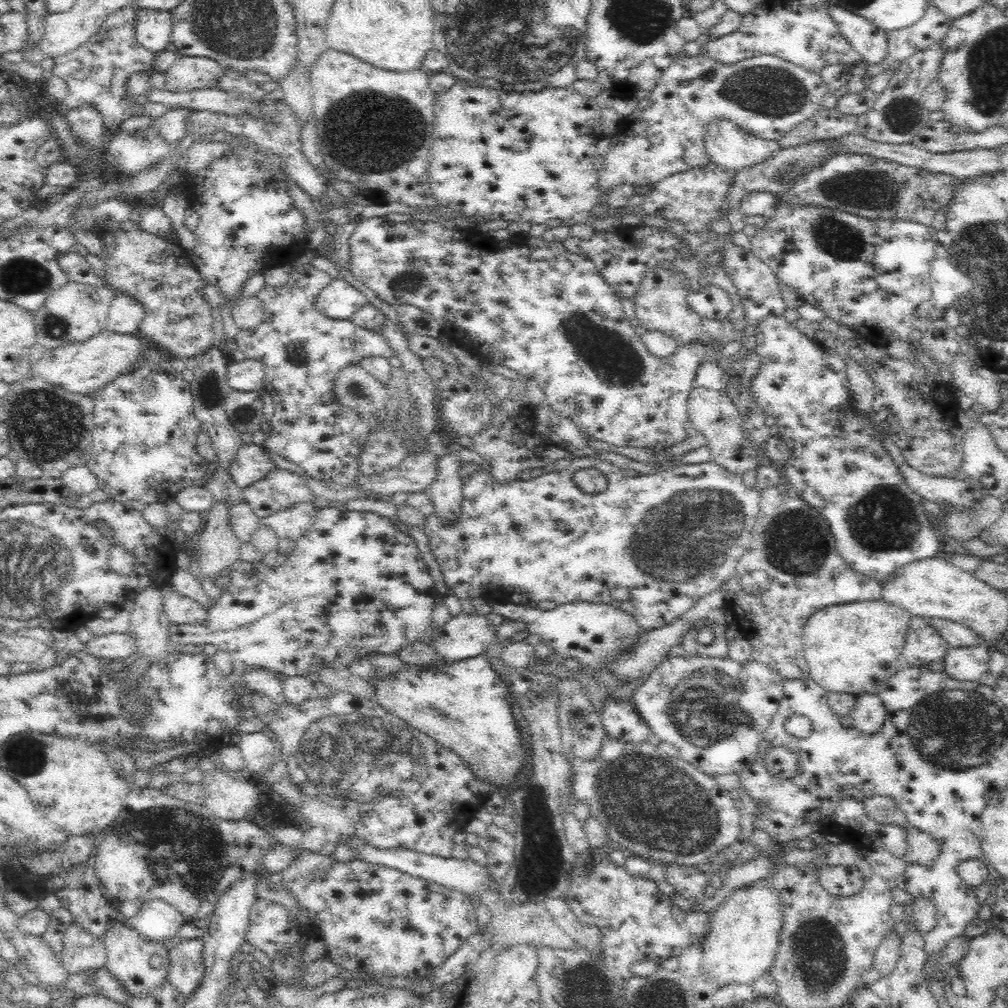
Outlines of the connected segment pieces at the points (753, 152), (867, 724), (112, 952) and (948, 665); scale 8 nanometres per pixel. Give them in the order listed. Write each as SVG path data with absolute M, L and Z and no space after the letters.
M714 118L706 125L704 147L710 161L738 172L780 150L776 141L756 138L726 118Z
M877 693L857 695L849 718L854 720L854 728L858 728L859 732L879 732L886 720L882 699Z
M116 922L102 936L105 944L106 960L103 968L124 988L123 993L132 998L142 998L152 994L152 991L166 981L170 966L169 943L151 942L138 931L132 930L126 924Z
M984 644L950 648L938 666L958 681L988 680L991 652Z

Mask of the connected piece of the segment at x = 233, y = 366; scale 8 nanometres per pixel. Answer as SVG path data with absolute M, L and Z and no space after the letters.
M240 356L231 358L226 371L226 380L231 391L262 392L264 366L257 360L245 359Z

